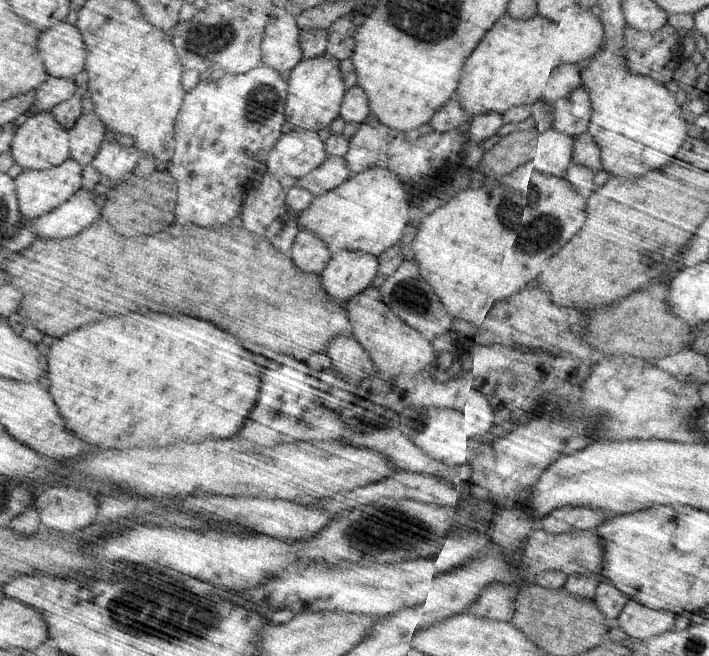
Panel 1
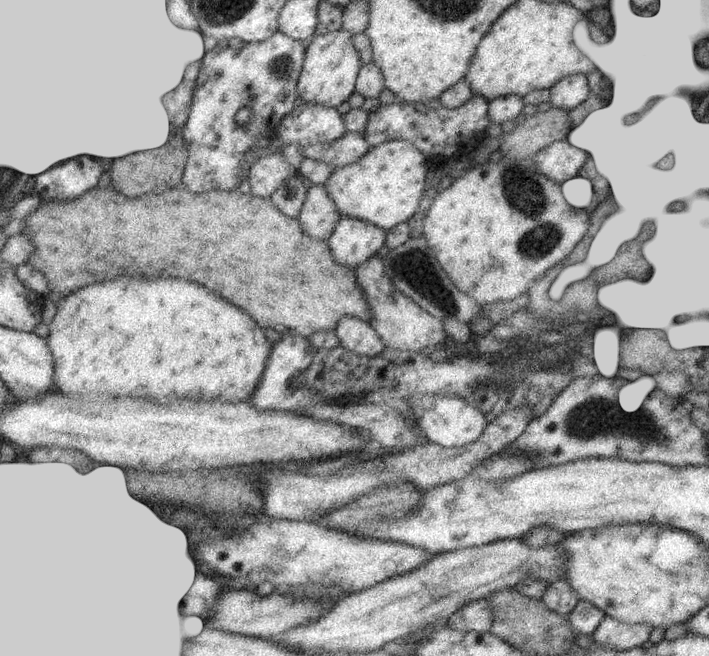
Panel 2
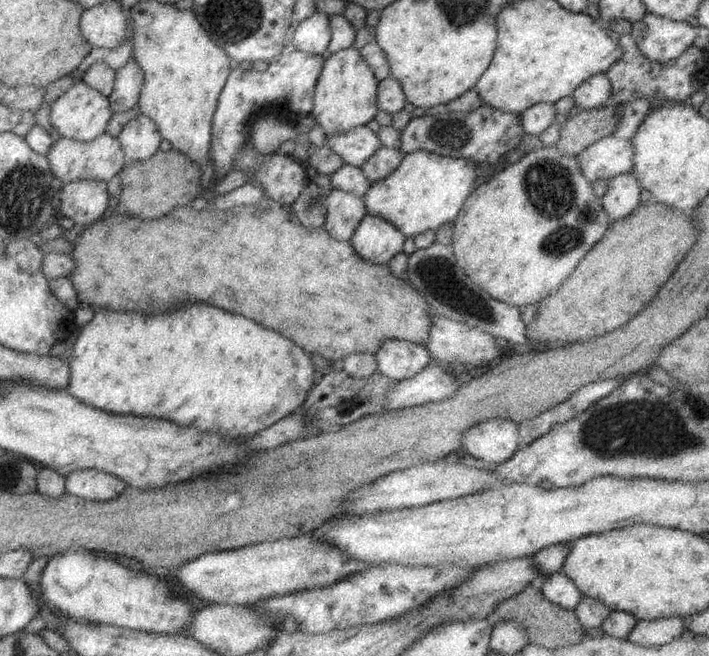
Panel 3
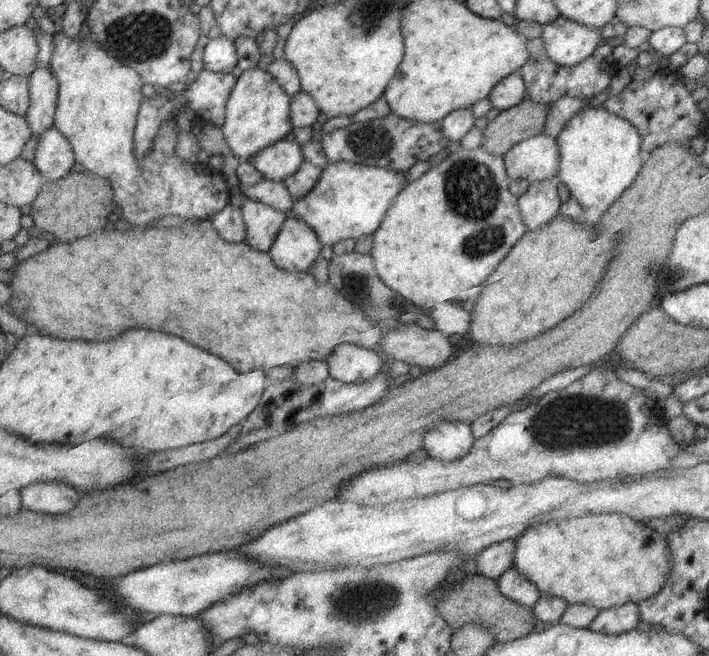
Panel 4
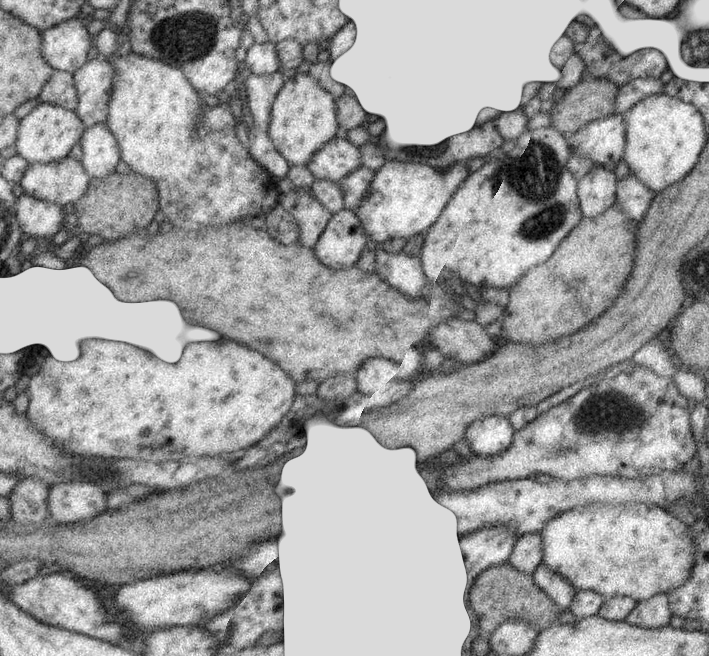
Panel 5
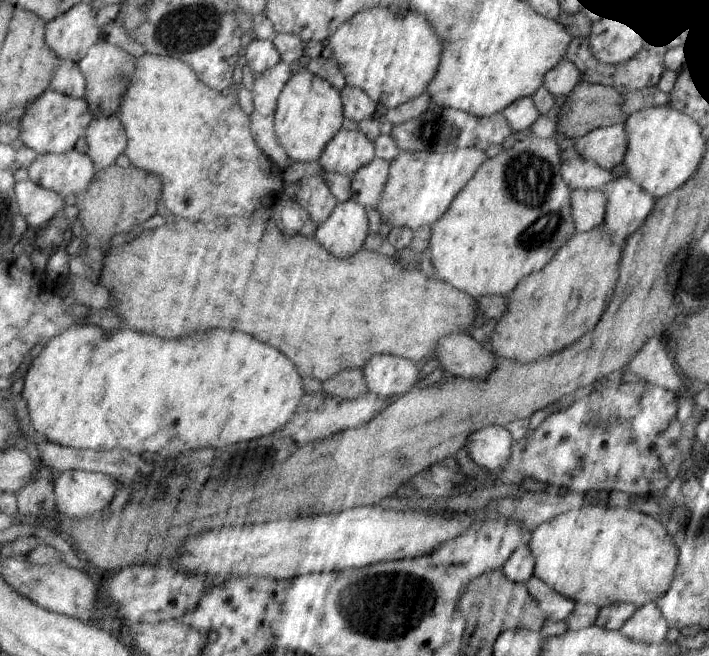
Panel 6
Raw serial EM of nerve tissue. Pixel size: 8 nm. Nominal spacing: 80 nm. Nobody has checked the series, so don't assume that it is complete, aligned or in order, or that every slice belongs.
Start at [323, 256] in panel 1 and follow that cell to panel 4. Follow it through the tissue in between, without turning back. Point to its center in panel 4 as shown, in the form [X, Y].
[264, 224]

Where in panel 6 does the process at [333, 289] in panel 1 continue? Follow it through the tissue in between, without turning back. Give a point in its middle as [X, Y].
[344, 235]

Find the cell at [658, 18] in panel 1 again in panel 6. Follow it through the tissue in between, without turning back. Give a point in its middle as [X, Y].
[613, 39]

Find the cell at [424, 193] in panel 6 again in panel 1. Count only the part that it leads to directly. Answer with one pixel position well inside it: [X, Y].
[369, 213]

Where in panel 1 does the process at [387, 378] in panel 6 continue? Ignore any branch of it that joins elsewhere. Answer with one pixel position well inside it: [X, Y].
[348, 357]

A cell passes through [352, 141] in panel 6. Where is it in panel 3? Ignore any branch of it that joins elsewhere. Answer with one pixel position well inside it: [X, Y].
[356, 146]

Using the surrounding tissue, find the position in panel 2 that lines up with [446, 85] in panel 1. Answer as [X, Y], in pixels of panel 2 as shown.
[463, 64]

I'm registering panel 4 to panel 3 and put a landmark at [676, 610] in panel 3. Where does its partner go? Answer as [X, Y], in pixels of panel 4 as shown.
[633, 600]

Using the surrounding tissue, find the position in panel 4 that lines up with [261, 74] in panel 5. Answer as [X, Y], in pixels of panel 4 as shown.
[213, 75]

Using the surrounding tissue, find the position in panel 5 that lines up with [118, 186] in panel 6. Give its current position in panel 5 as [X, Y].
[112, 195]

